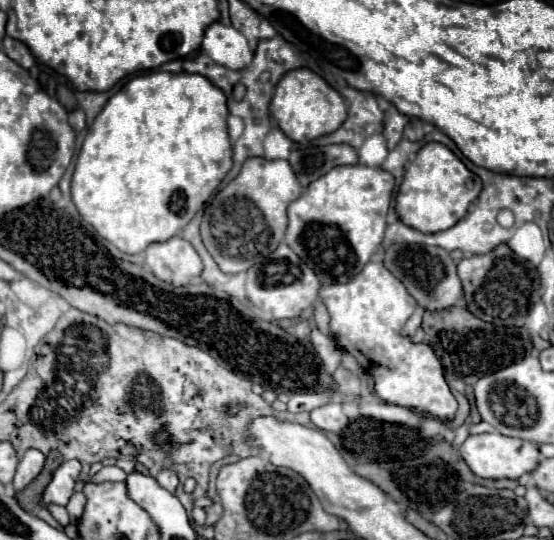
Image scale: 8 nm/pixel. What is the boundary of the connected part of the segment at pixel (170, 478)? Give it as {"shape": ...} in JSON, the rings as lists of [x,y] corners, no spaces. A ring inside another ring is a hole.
{"shape":[[[163,469],[163,471],[156,477],[156,480],[158,480],[161,487],[167,489],[172,494],[175,493],[175,490],[180,483],[178,476],[168,469]]]}

